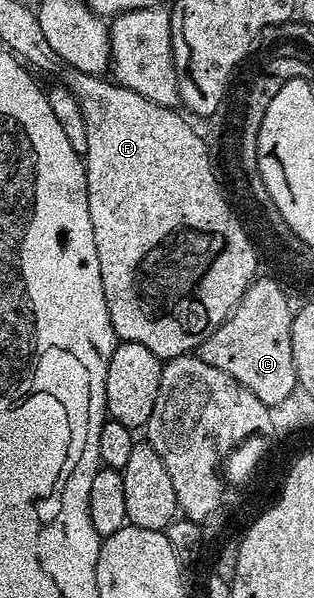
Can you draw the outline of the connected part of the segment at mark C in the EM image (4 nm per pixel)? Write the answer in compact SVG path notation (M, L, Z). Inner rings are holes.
M259 276L244 292L241 302L233 314L208 336L198 347L196 354L204 360L204 364L212 364L212 368L220 368L220 372L228 372L241 386L246 386L265 406L274 406L292 396L298 386L296 364L292 360L292 320L295 311L290 310L290 302L286 299L287 291L277 277Z

